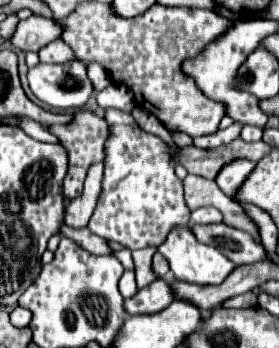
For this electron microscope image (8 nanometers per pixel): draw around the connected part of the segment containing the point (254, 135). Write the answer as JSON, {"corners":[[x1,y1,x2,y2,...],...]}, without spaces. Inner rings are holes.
{"corners":[[243,126,243,132,241,132,241,138,245,142,259,142,263,136,263,128,257,128,257,126]]}

